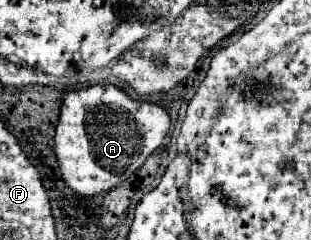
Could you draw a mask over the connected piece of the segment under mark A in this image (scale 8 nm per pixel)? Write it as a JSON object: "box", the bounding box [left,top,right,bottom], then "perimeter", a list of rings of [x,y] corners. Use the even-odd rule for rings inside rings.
{"box":[56,85,172,195],"perimeter":[[[90,85],[66,93],[56,125],[56,155],[66,185],[80,195],[98,195],[130,177],[170,133],[172,119],[158,103],[130,97],[118,85]]]}

